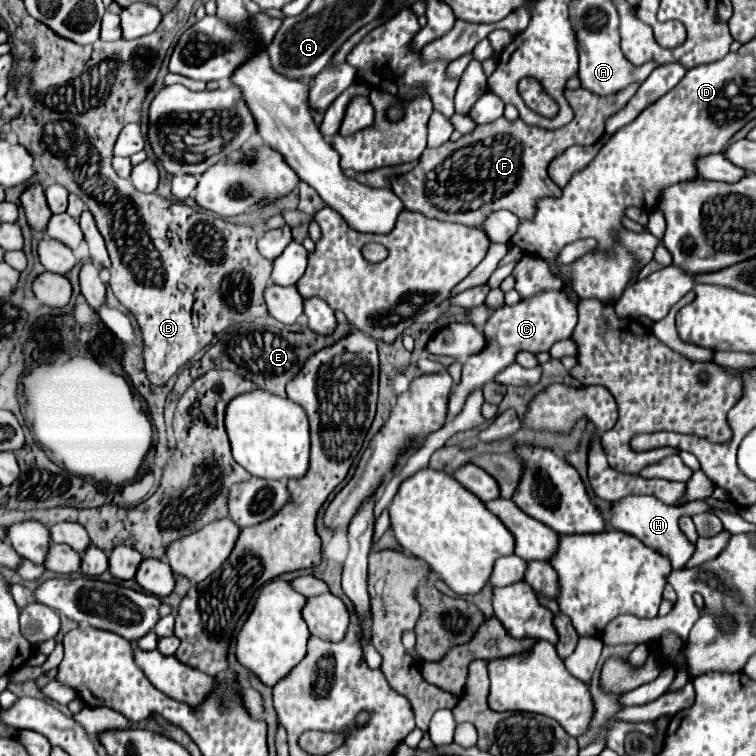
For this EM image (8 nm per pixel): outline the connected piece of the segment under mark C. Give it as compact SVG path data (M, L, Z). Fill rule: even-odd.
M545 291L531 299L523 299L513 307L505 305L501 309L495 309L483 327L483 333L487 337L487 349L483 349L475 357L469 357L463 363L461 381L453 385L453 391L449 395L447 417L449 419L457 417L461 413L467 397L471 395L471 391L493 381L497 373L501 373L505 367L513 365L519 351L531 351L531 353L549 351L553 343L557 343L561 339L569 339L576 325L577 305L567 299L565 291Z

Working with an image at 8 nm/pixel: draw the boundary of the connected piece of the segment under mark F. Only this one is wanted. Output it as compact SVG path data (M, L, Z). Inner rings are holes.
M631 85L617 95L597 97L581 87L577 91L567 89L565 97L575 117L569 125L555 131L531 129L521 119L505 121L505 117L491 125L477 125L475 131L463 135L459 141L425 149L417 167L393 181L393 193L403 201L405 209L423 211L429 217L471 227L483 227L483 221L499 209L507 209L519 219L533 219L541 199L561 197L561 187L555 185L547 173L549 163L571 145L595 145L605 133L607 117L625 107L635 91L637 85ZM431 205L443 213L431 213Z

